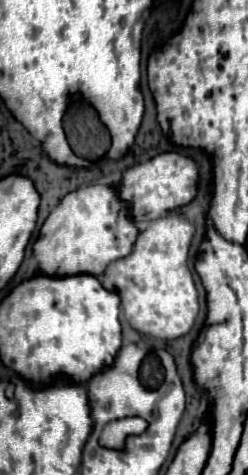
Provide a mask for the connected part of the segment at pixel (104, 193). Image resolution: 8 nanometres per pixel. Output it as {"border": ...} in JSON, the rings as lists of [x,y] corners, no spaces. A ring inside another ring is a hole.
{"border":[[[88,186],[74,190],[50,212],[32,246],[38,274],[54,278],[90,274],[100,278],[110,262],[130,254],[136,234],[138,230],[128,216],[128,204],[118,200],[114,186]]]}

